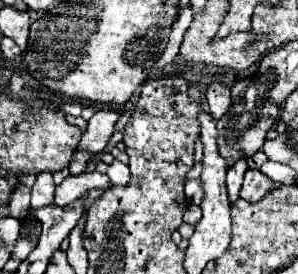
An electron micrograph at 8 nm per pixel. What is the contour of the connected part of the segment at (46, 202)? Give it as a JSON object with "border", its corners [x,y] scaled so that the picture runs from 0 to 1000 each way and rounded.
{"border":[[[144,628],[124,642],[111,686],[104,686],[104,766],[144,759],[144,752],[178,752],[185,730],[185,672],[164,628]]]}

